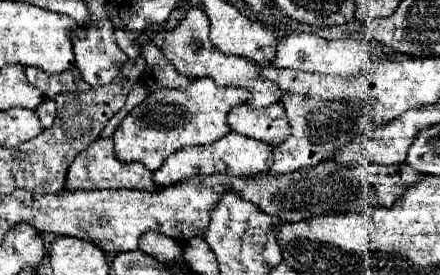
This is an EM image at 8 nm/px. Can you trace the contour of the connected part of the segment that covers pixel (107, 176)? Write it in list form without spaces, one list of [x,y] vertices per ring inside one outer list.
[[[98,138],[94,144],[90,144],[82,154],[76,156],[74,164],[68,168],[68,178],[66,178],[66,188],[68,190],[120,190],[120,188],[138,188],[138,190],[148,190],[148,192],[158,192],[160,186],[152,180],[152,172],[144,168],[138,162],[124,164],[116,158],[114,154],[114,142],[110,138]]]

